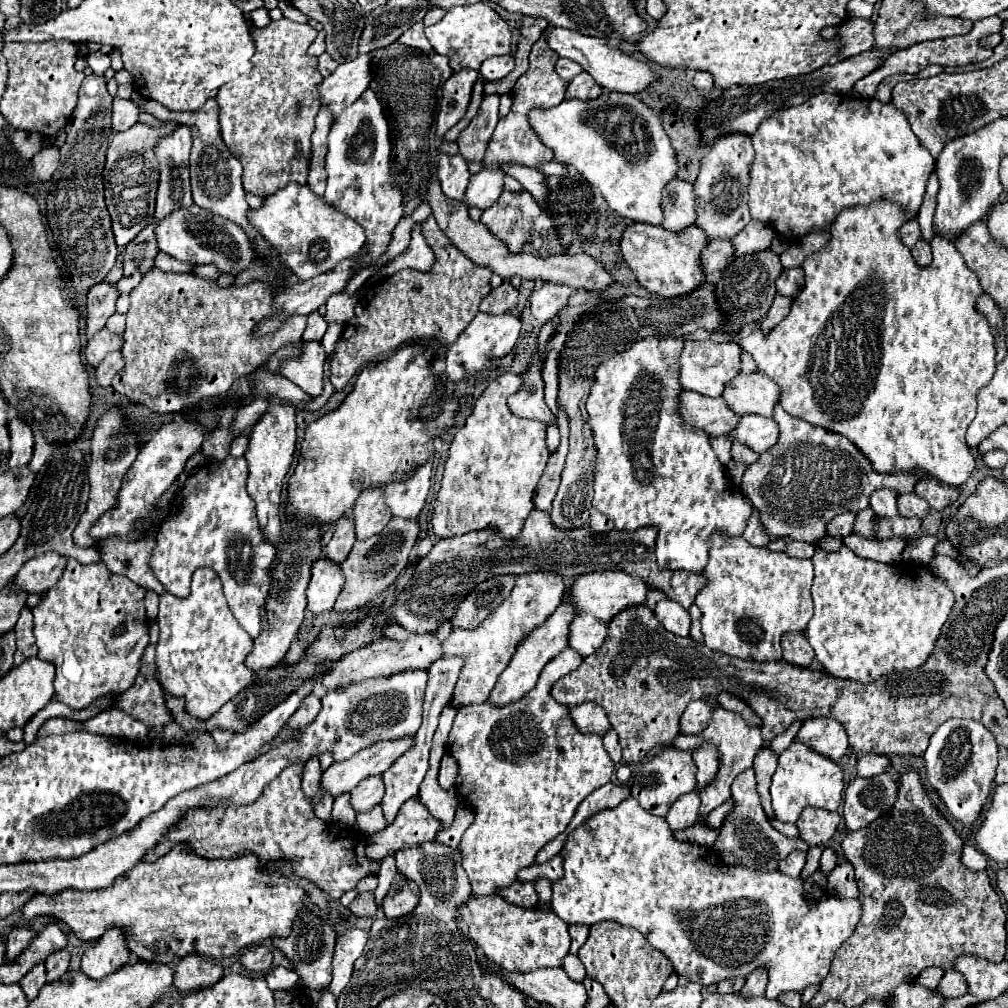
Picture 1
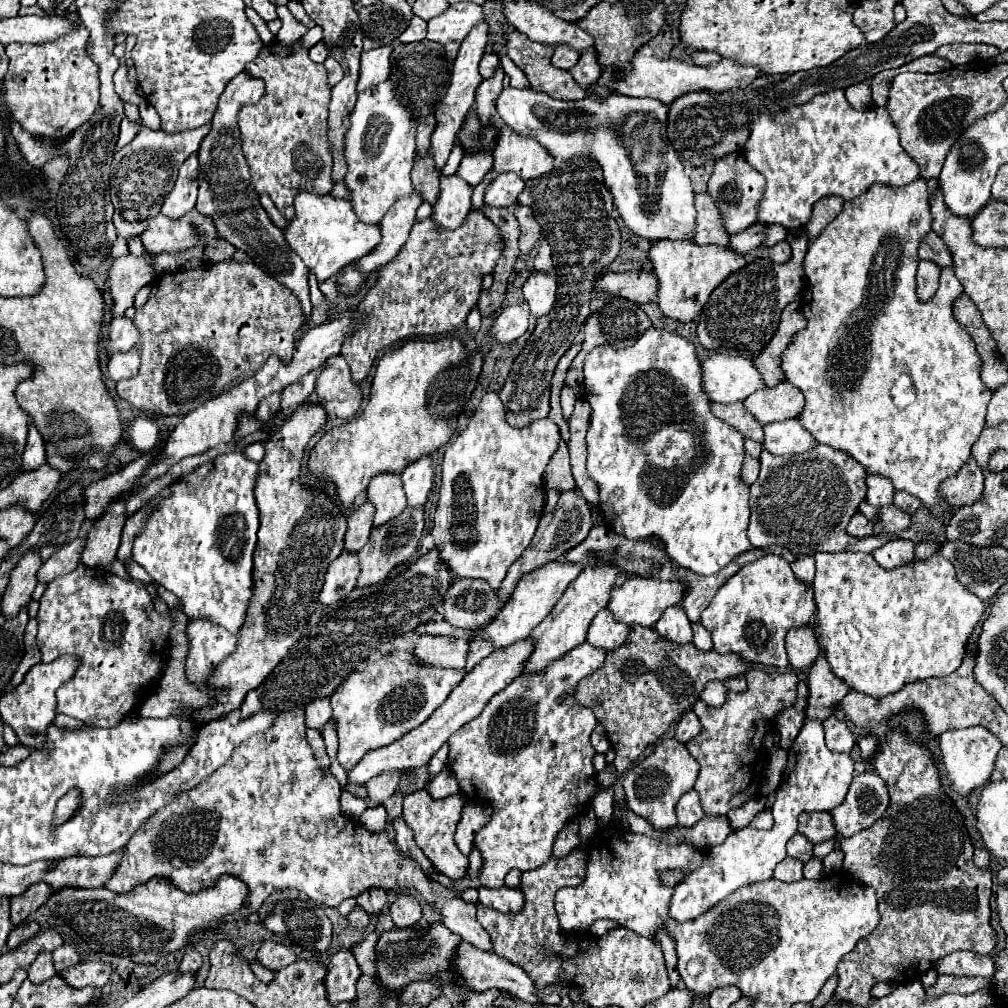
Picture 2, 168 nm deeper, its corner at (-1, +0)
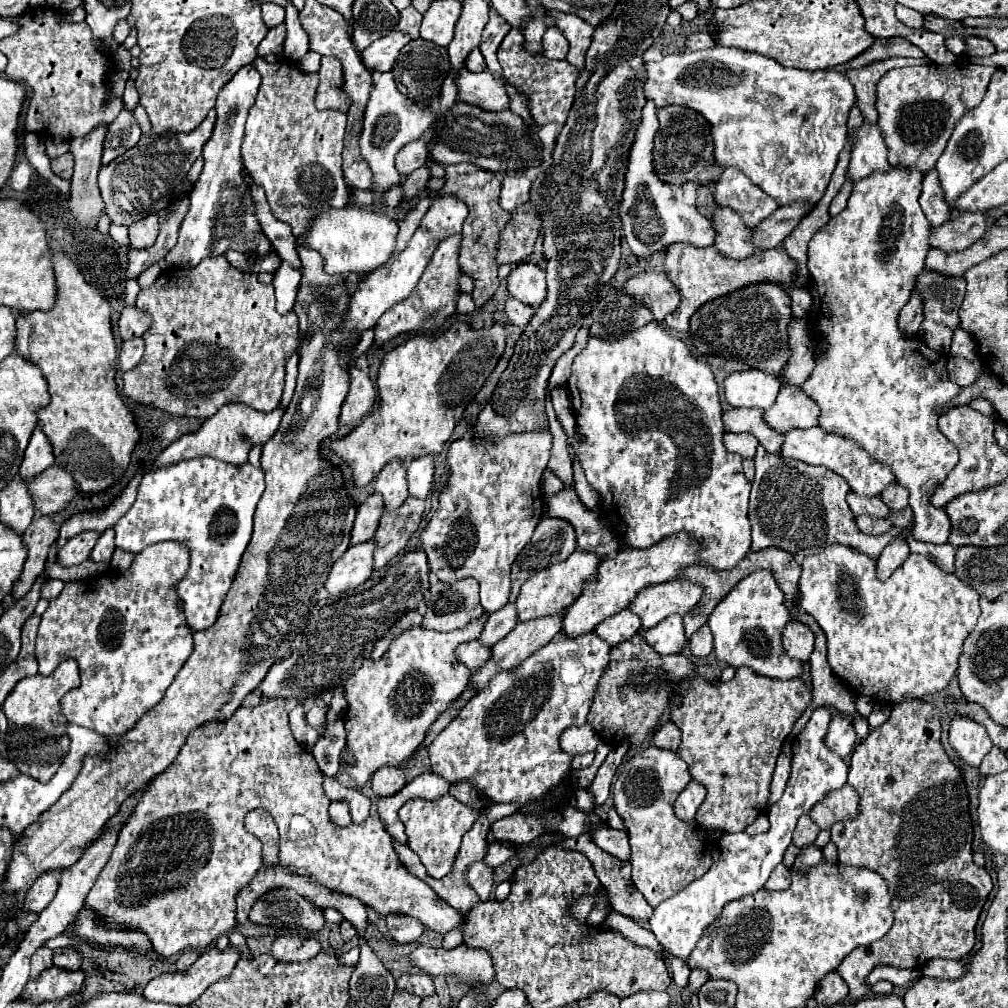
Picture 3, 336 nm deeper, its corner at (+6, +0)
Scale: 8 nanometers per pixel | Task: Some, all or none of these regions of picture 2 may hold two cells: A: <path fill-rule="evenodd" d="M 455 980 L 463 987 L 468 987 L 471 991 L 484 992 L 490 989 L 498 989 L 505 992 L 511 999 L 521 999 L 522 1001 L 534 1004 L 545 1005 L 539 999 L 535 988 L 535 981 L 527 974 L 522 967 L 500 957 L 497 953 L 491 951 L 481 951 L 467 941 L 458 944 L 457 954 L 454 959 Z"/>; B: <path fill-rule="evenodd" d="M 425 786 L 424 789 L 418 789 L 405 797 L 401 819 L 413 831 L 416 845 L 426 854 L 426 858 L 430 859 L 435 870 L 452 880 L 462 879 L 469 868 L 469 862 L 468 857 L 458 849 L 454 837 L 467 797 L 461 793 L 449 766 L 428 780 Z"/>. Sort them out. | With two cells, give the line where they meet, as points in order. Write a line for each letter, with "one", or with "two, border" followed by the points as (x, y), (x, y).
A: one
B: two, border (425, 787), (425, 790), (433, 798), (440, 799), (451, 794), (460, 793)

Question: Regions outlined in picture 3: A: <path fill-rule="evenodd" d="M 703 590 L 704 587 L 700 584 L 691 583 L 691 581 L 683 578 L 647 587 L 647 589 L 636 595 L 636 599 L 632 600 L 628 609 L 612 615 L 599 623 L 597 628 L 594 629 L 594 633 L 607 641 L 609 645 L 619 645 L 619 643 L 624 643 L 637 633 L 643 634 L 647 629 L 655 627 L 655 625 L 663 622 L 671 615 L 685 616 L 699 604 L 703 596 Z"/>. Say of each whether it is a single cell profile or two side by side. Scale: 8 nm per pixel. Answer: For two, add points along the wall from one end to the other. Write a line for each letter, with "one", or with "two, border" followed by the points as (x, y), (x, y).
A: two, border (628, 609), (632, 610), (639, 617), (641, 623), (640, 632)

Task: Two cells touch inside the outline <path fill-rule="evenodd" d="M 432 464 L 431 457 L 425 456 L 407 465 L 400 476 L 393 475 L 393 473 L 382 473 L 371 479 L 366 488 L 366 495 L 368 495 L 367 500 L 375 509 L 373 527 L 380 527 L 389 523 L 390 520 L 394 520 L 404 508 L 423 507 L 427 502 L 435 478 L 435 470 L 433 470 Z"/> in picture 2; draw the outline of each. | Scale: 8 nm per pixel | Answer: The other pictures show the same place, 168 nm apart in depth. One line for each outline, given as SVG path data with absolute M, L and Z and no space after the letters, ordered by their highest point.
M430 456L410 463L400 474L407 507L423 507L433 487L434 472Z
M382 473L372 478L366 488L366 495L375 509L373 527L389 523L407 508L401 477L393 473Z

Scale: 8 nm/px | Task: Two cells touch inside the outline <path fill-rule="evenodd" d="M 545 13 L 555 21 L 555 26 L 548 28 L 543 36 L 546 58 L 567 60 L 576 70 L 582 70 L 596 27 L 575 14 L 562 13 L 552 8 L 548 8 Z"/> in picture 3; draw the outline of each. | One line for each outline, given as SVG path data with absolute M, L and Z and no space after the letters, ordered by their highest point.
M548 8L545 13L554 18L554 27L558 27L569 42L567 62L571 63L571 66L575 66L576 70L582 70L585 55L592 43L596 27L575 14L562 13L558 10L552 10L552 8Z
M558 27L547 29L543 36L543 44L547 59L566 60L570 45Z

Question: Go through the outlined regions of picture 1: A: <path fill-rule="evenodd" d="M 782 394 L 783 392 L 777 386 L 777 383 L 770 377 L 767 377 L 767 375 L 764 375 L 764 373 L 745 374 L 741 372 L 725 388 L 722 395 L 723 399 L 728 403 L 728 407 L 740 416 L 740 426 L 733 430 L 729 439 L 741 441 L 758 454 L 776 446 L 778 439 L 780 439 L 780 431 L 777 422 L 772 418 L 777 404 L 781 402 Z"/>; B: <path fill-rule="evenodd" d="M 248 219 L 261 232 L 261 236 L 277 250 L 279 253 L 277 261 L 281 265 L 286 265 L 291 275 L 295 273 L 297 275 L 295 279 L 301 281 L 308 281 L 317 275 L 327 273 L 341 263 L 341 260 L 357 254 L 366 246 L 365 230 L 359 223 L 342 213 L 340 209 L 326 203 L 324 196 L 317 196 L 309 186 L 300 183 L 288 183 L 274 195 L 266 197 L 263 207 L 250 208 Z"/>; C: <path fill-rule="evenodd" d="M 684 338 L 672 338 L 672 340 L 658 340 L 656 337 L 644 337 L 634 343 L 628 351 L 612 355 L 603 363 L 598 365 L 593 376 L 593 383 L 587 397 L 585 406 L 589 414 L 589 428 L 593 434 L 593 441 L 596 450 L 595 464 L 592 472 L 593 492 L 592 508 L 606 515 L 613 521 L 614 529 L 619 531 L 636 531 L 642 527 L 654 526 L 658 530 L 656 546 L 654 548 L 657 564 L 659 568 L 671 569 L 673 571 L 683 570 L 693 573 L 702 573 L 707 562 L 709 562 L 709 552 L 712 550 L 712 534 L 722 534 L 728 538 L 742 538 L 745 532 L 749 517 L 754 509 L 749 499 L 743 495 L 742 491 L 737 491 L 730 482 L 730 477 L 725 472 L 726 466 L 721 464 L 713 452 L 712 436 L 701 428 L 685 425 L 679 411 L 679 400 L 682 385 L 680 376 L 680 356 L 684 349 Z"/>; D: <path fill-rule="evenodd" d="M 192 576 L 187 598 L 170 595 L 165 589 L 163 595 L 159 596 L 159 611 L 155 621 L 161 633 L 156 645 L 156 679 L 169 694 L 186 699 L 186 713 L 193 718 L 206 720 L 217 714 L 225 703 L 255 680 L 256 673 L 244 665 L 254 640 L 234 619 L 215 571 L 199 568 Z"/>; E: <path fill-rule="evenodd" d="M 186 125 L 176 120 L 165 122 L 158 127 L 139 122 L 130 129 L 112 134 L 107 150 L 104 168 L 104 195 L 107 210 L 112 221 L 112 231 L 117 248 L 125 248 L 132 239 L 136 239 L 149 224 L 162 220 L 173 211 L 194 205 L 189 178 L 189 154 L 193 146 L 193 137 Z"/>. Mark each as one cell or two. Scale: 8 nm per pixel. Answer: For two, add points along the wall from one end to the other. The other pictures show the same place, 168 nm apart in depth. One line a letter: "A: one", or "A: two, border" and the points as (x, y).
A: two, border (740, 416), (742, 414), (761, 414), (771, 418)
B: one
C: one
D: one
E: two, border (181, 125), (165, 135), (155, 146), (159, 166), (153, 212), (155, 220)

